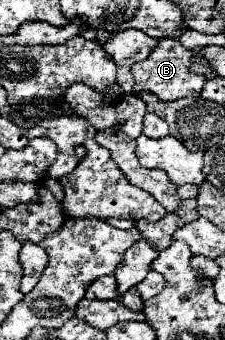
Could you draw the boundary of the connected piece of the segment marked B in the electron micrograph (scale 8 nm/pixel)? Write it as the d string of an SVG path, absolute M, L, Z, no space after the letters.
M160 38L158 42L160 44L156 46L156 50L152 50L152 54L146 60L136 62L132 66L132 74L136 80L134 94L138 94L140 90L146 88L166 102L176 100L176 98L184 98L184 96L200 96L200 90L202 90L206 78L202 74L196 74L190 70L194 52L186 50L178 38Z

